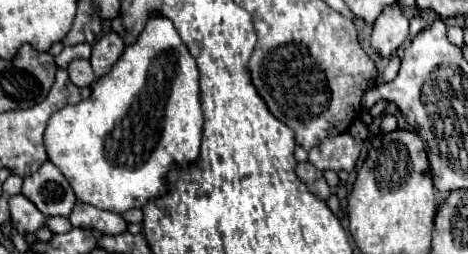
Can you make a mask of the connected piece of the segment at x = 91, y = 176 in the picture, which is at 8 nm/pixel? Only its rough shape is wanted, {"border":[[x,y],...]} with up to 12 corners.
{"border":[[169,19],[51,115],[79,201],[125,213],[199,157],[195,59]]}

